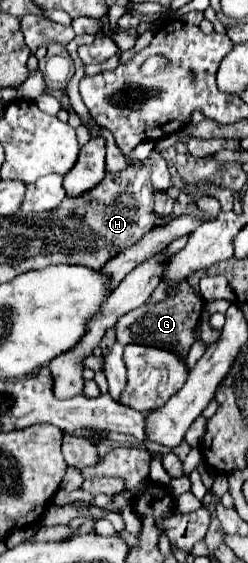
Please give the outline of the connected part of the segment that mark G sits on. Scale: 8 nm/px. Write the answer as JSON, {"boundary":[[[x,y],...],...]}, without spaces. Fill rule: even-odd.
{"boundary":[[[188,282],[180,284],[176,296],[172,300],[166,300],[164,304],[152,304],[152,306],[140,306],[128,314],[124,314],[116,324],[116,340],[126,344],[144,344],[144,346],[158,346],[178,352],[180,356],[186,356],[190,346],[194,344],[192,330],[200,320],[202,312],[202,298],[198,298]]]}

